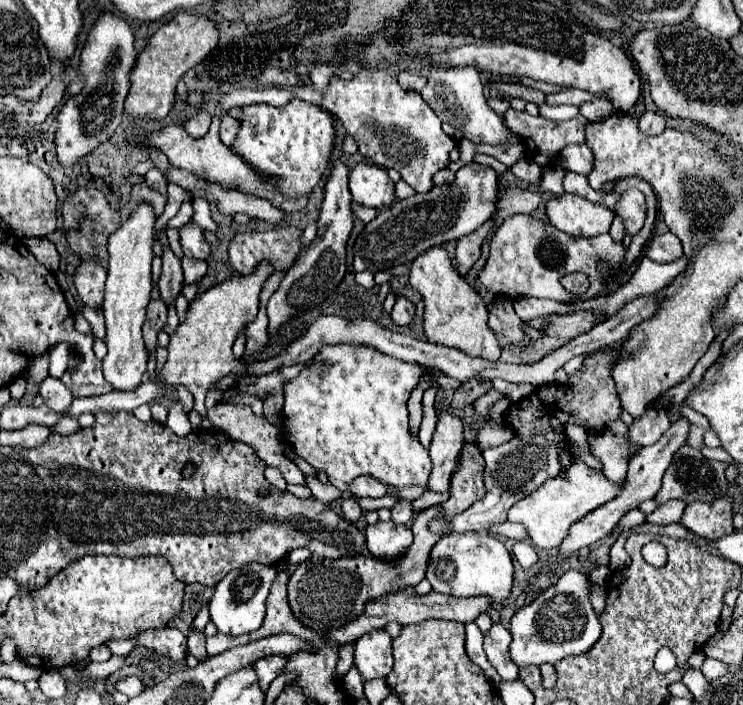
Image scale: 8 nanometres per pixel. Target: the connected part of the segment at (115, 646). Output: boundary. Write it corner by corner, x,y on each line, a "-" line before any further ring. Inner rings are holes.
128,638
128,640
110,640
108,642
108,648
112,650
112,654
118,654
118,656
128,656
132,650
136,650
136,640
134,638

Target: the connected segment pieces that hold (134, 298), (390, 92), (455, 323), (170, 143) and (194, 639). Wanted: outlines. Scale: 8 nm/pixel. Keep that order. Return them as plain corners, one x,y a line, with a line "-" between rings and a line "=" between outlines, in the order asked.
140,204
132,210
130,218
108,238
108,280
104,290
104,318
106,318
106,346
108,354
102,360
104,376
114,390
130,392
140,386
148,350
142,340
142,324
146,320
146,306
152,290
152,238
154,238
156,216
150,204
=
360,68
352,80
342,80
338,76
330,78
326,90
316,90
310,84
292,86
292,88
242,88
228,96
220,98
222,110
230,110
232,106
244,104
270,104
284,106
288,100
300,98
308,104
322,106
330,110
336,118
342,120
346,136
352,136
358,144
358,152
380,168
396,168
402,174
402,180
410,184
418,194
432,190
432,176
446,168
450,162
450,150
456,146
454,140
444,134
440,118
424,104
422,96
414,90
400,88
396,76
378,68
=
434,246
412,262
410,284
424,298
424,332
432,344
456,348
472,358
498,360
500,342
488,328
488,312
482,296
456,272
448,252
442,246
=
214,116
214,122
212,122
208,134
204,138
198,138
198,140
196,138
190,138
182,126
174,126
172,124
172,126
166,126
162,132
148,136
148,142
152,146
156,146
158,150
162,150
168,156
170,164
176,166
176,168
190,170
190,172
194,172
196,176
202,176
202,178
206,176
212,182
230,182
230,184
236,184
242,192
254,194
258,198
266,198
268,202
272,202
276,208
280,208
284,212
298,212
298,210
302,210
306,206
306,202
308,202
310,196
306,194
306,196
302,196
298,200
288,200
280,192
276,192
276,188
274,188
272,182
268,182
266,178
258,176
258,172
254,172
252,168
248,168
248,164
240,156
234,156
232,152
228,152
230,148
224,146
220,142
220,138
218,138
218,122
220,120
=
190,628
188,634
186,634
186,638
188,638
188,652
194,654
200,662
206,660
208,654
206,654
206,648
204,648
204,642
206,642
204,632
194,632
194,628

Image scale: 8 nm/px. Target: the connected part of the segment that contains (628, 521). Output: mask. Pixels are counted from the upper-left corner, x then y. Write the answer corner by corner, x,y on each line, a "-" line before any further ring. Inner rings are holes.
636,508
636,510
632,510
632,512
628,512
624,518
620,518
620,528
622,530
630,530
630,528
634,528
634,526
638,526
638,524
644,524
644,520
646,520
646,516

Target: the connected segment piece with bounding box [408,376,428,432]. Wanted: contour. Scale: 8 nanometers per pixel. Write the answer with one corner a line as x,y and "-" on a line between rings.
428,376
422,380
422,384
412,392
410,400
408,400
408,410
410,410
410,426
416,432
420,428
422,422
422,394
428,388

